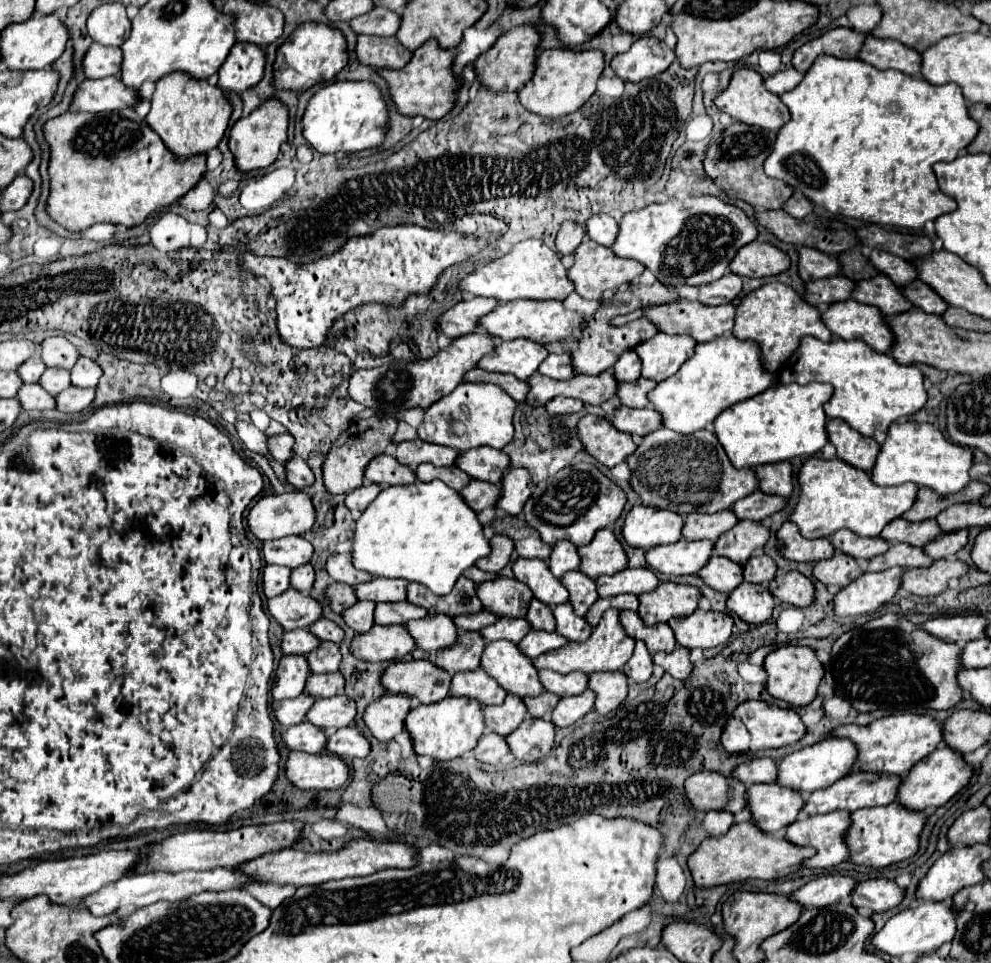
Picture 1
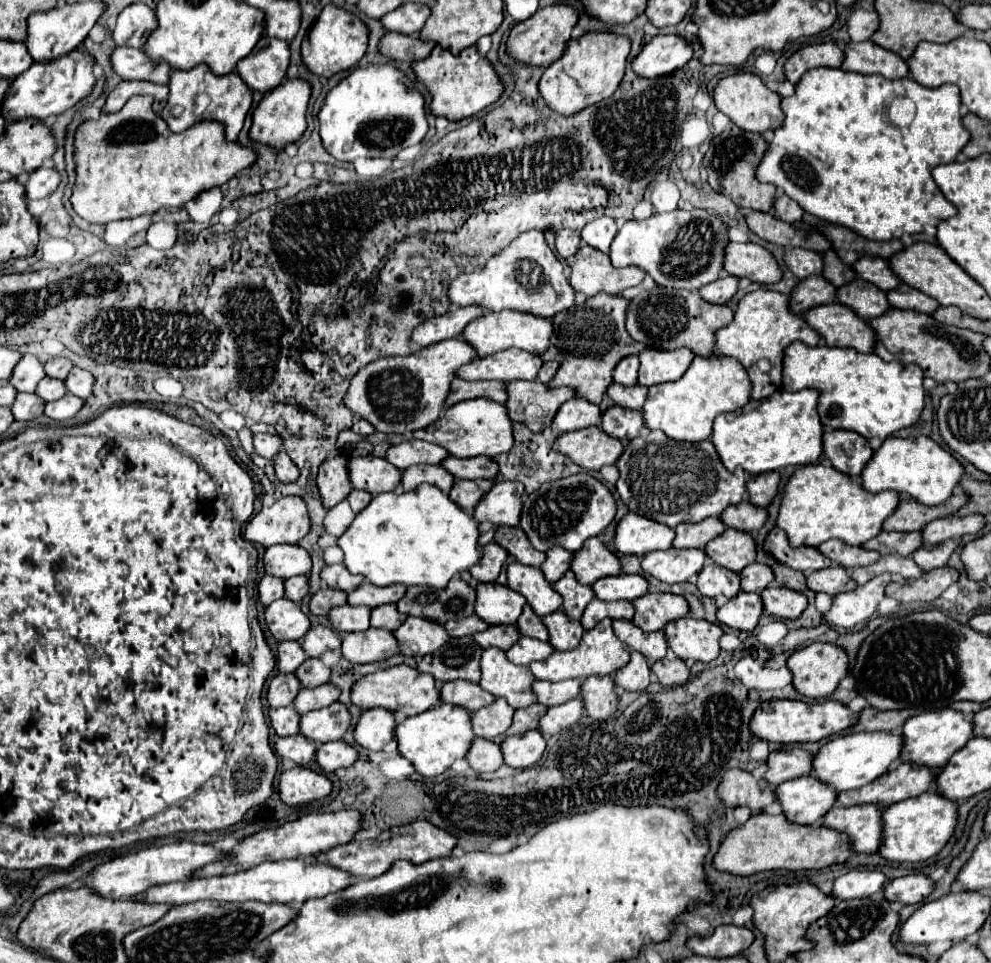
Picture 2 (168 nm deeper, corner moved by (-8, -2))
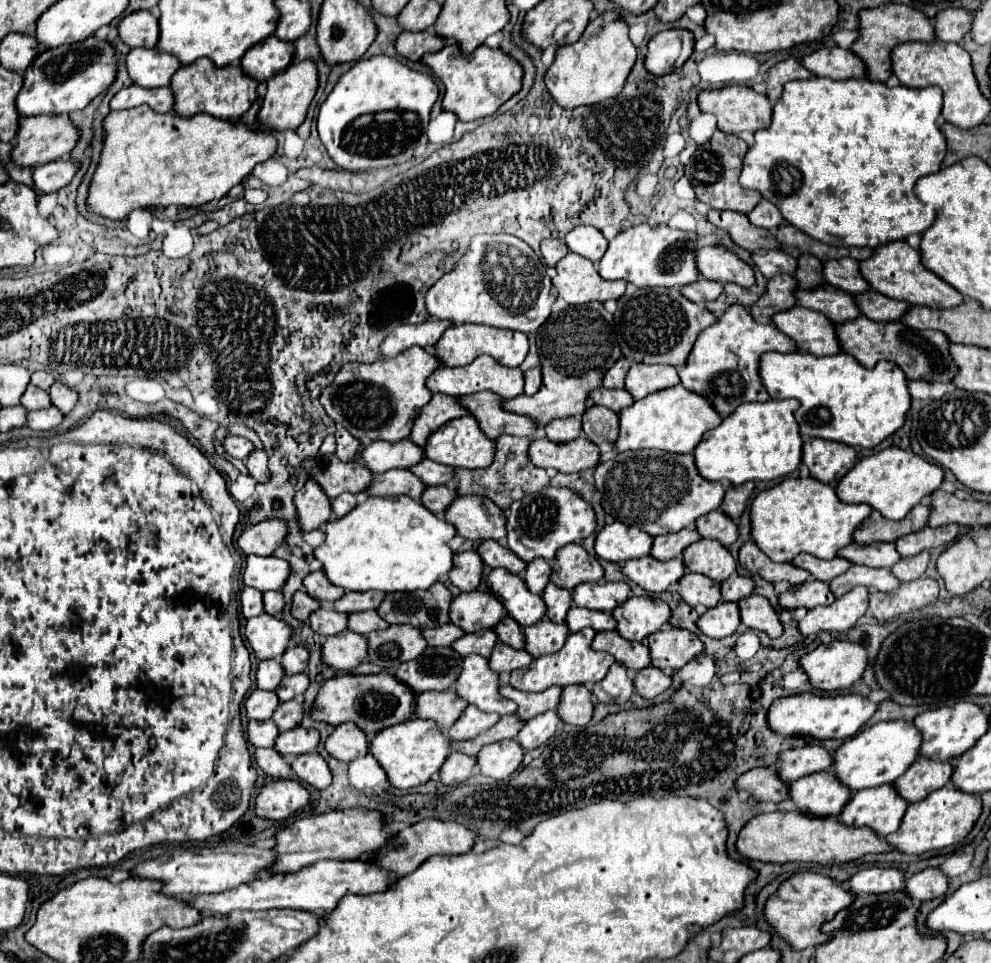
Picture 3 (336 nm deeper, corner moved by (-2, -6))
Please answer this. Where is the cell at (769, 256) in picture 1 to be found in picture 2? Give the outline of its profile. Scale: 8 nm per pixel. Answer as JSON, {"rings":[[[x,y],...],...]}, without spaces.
{"rings":[[[729,243],[725,251],[725,271],[757,283],[777,283],[783,271],[771,251],[757,243]]]}

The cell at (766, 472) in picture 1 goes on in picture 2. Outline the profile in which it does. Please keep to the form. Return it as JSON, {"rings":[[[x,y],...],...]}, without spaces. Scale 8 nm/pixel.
{"rings":[[[777,471],[761,473],[761,475],[749,475],[747,477],[747,491],[749,491],[749,501],[759,507],[767,507],[775,495],[779,493],[779,481],[781,475]]]}

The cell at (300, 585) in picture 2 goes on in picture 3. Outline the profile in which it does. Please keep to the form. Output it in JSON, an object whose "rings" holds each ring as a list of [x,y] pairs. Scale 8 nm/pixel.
{"rings":[[[265,591],[263,593],[263,611],[269,615],[279,617],[281,609],[283,609],[283,595],[279,591]]]}

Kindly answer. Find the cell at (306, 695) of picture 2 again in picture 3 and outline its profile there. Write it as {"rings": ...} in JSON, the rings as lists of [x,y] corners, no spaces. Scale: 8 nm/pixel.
{"rings":[[[301,701],[281,703],[281,705],[275,709],[273,717],[271,717],[271,721],[277,725],[279,733],[297,727],[297,725],[301,723],[301,719],[303,719],[303,703],[301,703]]]}

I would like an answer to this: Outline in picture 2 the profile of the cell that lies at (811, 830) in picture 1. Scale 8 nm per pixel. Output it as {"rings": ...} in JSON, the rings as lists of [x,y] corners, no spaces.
{"rings":[[[835,803],[823,817],[823,827],[835,829],[849,837],[851,853],[877,853],[881,837],[881,805],[855,805],[843,807]]]}

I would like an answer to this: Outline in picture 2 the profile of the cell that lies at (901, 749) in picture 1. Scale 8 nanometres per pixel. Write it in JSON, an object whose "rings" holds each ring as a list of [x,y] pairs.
{"rings":[[[941,709],[909,717],[901,729],[901,737],[903,737],[901,761],[929,767],[931,771],[935,771],[941,769],[947,763],[947,759],[955,751],[959,751],[973,735],[971,735],[971,721],[967,721],[963,713],[953,709]]]}

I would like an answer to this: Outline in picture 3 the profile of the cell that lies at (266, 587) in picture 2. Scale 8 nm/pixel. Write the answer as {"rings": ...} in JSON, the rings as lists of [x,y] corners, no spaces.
{"rings":[[[245,587],[241,591],[241,613],[245,619],[257,617],[263,613],[263,593],[253,587]]]}

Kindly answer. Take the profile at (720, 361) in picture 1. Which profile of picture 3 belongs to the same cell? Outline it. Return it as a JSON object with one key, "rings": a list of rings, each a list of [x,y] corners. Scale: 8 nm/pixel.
{"rings":[[[683,385],[663,389],[635,401],[619,413],[619,437],[615,441],[615,451],[635,451],[635,449],[659,449],[667,453],[691,453],[701,441],[703,433],[715,429],[723,419],[719,413],[703,399],[685,391]]]}

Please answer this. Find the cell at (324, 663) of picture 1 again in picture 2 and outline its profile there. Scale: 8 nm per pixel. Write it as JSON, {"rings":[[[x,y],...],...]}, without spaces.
{"rings":[[[307,659],[297,671],[295,675],[299,677],[303,687],[317,687],[329,681],[331,669],[321,661],[321,659]]]}

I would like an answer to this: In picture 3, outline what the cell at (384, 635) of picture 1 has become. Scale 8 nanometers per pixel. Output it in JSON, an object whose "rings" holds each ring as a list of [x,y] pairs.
{"rings":[[[353,631],[327,637],[321,645],[321,661],[335,671],[351,671],[367,657],[367,639]]]}

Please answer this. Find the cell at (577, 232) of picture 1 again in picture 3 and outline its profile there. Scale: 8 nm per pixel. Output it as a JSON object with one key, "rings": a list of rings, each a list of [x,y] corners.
{"rings":[[[543,239],[541,241],[541,255],[543,255],[545,265],[555,267],[557,261],[567,255],[567,245],[563,239]]]}

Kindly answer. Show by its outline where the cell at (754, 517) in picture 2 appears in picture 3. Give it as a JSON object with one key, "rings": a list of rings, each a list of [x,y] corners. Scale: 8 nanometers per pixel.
{"rings":[[[711,511],[695,521],[695,527],[703,539],[715,539],[723,547],[729,547],[737,541],[737,525],[721,511]]]}

